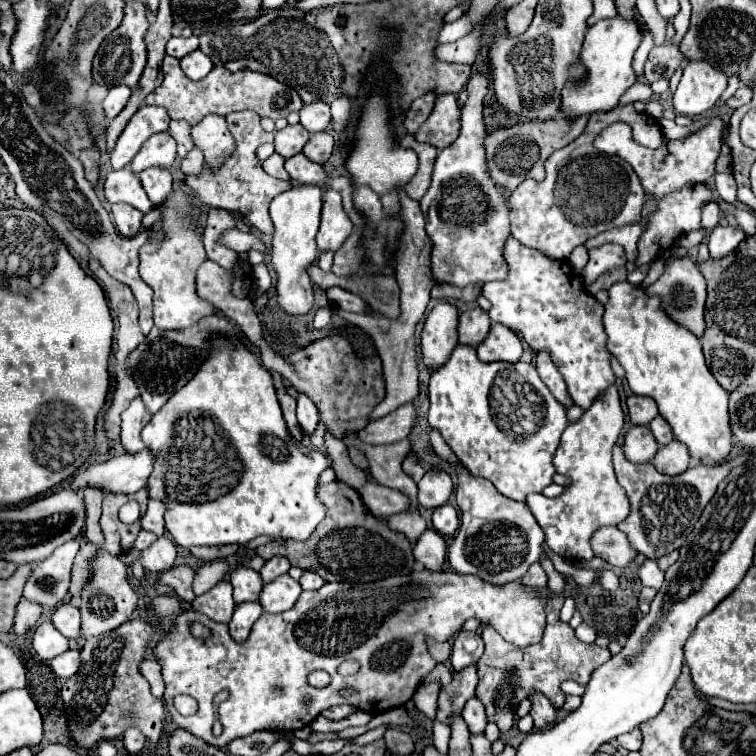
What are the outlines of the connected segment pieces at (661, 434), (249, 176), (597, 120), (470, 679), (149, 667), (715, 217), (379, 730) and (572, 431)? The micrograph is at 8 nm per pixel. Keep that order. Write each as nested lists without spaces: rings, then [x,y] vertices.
[[[655,416],[655,418],[651,420],[649,428],[651,428],[651,432],[653,432],[655,440],[659,442],[659,446],[665,446],[665,444],[669,444],[669,442],[673,440],[671,426],[669,426],[669,424],[667,424],[667,422],[665,422],[661,416]]]
[[[251,110],[245,112],[233,112],[227,118],[231,136],[235,138],[235,152],[233,156],[229,156],[217,170],[211,170],[211,166],[203,166],[199,176],[187,176],[185,184],[195,192],[195,196],[209,206],[215,208],[225,208],[227,212],[239,212],[251,226],[255,226],[261,234],[273,234],[273,224],[269,218],[269,202],[283,190],[291,188],[291,182],[273,178],[269,174],[265,174],[265,170],[261,168],[261,162],[255,154],[255,150],[263,144],[263,142],[273,142],[273,134],[265,132],[259,124],[259,116]]]
[[[633,104],[613,108],[609,112],[591,114],[589,122],[579,138],[575,138],[565,148],[553,152],[545,162],[545,180],[525,180],[521,182],[509,198],[509,220],[511,234],[529,248],[551,256],[553,260],[569,258],[573,242],[585,242],[599,232],[615,226],[625,226],[641,220],[641,206],[645,204],[645,190],[635,174],[635,170],[623,162],[619,156],[607,156],[593,148],[593,138],[611,122],[623,120],[631,124],[633,138],[641,146],[657,148],[663,138],[659,122],[649,116],[635,112]]]
[[[475,664],[463,668],[463,672],[455,672],[453,680],[441,688],[439,694],[439,710],[437,710],[437,720],[449,724],[451,714],[459,714],[469,698],[475,696],[475,686],[477,686],[477,668]]]
[[[145,658],[143,664],[141,664],[141,674],[151,684],[151,692],[157,698],[163,698],[165,684],[163,684],[163,678],[161,678],[161,666],[153,658]]]
[[[711,200],[701,210],[701,228],[713,230],[719,224],[719,206]]]
[[[379,726],[373,730],[367,731],[366,733],[358,736],[357,738],[352,739],[351,742],[362,746],[369,744],[383,738],[383,735],[387,728],[387,726]]]
[[[611,386],[607,388],[601,396],[595,398],[595,402],[591,404],[589,410],[585,410],[585,414],[571,426],[567,426],[567,430],[561,436],[561,444],[553,456],[553,464],[557,474],[563,474],[571,480],[569,486],[565,486],[563,494],[557,498],[545,498],[543,494],[531,494],[527,496],[525,504],[529,508],[529,512],[535,516],[537,524],[541,526],[541,530],[545,532],[545,544],[559,556],[563,556],[565,560],[577,562],[577,560],[591,560],[591,536],[603,528],[603,526],[617,526],[621,524],[627,516],[629,516],[629,500],[627,494],[623,492],[623,488],[619,486],[615,472],[613,472],[613,464],[611,464],[611,448],[617,442],[617,432],[621,434],[623,428],[623,410],[621,410],[621,402],[619,402],[619,394],[617,388]]]

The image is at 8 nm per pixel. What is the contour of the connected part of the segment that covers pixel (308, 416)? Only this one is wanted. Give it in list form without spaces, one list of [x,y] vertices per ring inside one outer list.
[[[299,394],[299,398],[297,398],[297,420],[299,420],[299,426],[305,432],[305,436],[311,438],[317,428],[319,414],[317,414],[315,404],[305,394]]]

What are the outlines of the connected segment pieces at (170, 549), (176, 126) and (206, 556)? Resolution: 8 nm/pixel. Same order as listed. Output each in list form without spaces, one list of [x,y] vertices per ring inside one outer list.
[[[159,536],[157,542],[153,542],[153,546],[145,550],[135,550],[135,552],[141,554],[141,564],[145,568],[151,568],[151,572],[163,572],[171,568],[177,556],[175,544],[167,536]]]
[[[173,120],[169,124],[169,134],[177,142],[177,154],[179,154],[179,158],[185,158],[185,150],[191,150],[195,146],[193,140],[191,140],[189,130],[191,130],[191,124],[185,122],[185,120]]]
[[[229,544],[229,546],[223,546],[223,548],[191,548],[191,554],[205,560],[205,562],[213,562],[213,560],[219,560],[219,558],[227,558],[231,554],[237,552],[237,544]]]

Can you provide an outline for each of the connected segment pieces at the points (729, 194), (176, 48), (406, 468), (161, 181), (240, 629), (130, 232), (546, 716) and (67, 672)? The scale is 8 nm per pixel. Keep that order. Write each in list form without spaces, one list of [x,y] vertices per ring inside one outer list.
[[[725,172],[725,174],[715,174],[713,184],[715,184],[717,194],[719,194],[725,202],[731,202],[731,204],[737,202],[737,186],[735,186],[733,174],[729,174],[729,172]]]
[[[189,36],[189,38],[171,38],[167,42],[167,54],[175,56],[175,58],[183,58],[185,54],[193,52],[199,48],[199,38],[197,36]]]
[[[409,454],[405,460],[403,460],[403,472],[407,472],[407,476],[411,476],[415,482],[419,482],[425,474],[423,466],[419,464],[419,458],[415,454]]]
[[[147,168],[139,174],[141,184],[153,204],[159,204],[171,192],[171,172],[167,168]]]
[[[247,602],[247,604],[237,604],[235,614],[229,622],[229,632],[233,636],[235,642],[243,642],[247,640],[251,626],[255,624],[255,620],[261,616],[261,604],[259,602]]]
[[[113,204],[111,214],[121,236],[135,236],[141,230],[143,212],[137,208],[131,208],[129,204]]]
[[[531,692],[529,700],[531,700],[531,712],[529,714],[531,714],[537,730],[545,728],[547,722],[553,722],[557,718],[557,710],[547,700],[547,696],[543,696],[541,692]]]
[[[71,648],[51,660],[51,668],[59,678],[71,678],[77,672],[79,664],[81,664],[81,658],[79,658],[79,650],[75,650],[75,648]]]

